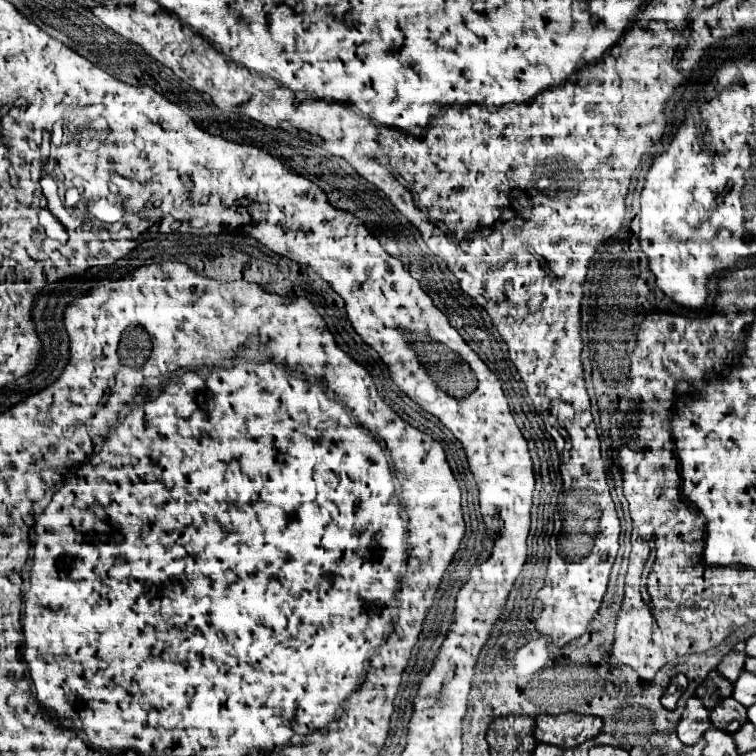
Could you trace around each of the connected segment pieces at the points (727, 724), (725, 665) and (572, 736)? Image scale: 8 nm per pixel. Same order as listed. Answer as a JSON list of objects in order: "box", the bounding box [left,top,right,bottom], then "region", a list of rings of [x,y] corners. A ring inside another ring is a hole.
[{"box":[710,698,746,734],"region":[[[724,698],[710,714],[710,720],[712,720],[712,726],[714,728],[720,728],[720,730],[726,730],[730,734],[734,734],[736,730],[740,730],[740,726],[746,724],[746,708],[736,702],[734,698]]]},{"box":[718,650,746,682],"region":[[[730,650],[724,658],[722,658],[722,662],[718,664],[718,672],[724,676],[724,678],[728,678],[730,682],[734,682],[740,674],[742,674],[742,670],[744,670],[744,660],[746,660],[746,654],[740,650]]]},{"box":[534,714,602,748],"region":[[[542,714],[536,716],[536,728],[534,736],[538,742],[546,742],[552,746],[562,746],[562,748],[574,748],[580,746],[586,740],[596,738],[602,732],[602,718],[598,716],[584,716],[584,714]],[[566,742],[566,744],[558,744]]]}]

